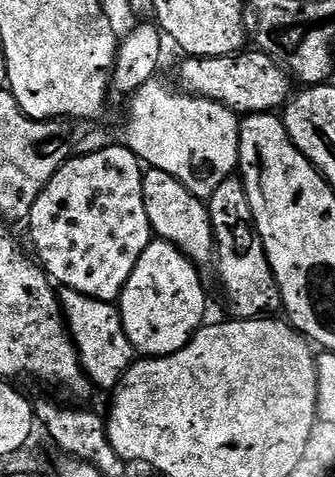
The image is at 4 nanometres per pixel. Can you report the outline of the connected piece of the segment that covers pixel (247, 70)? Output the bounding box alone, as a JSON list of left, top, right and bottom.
[176,51,291,115]

